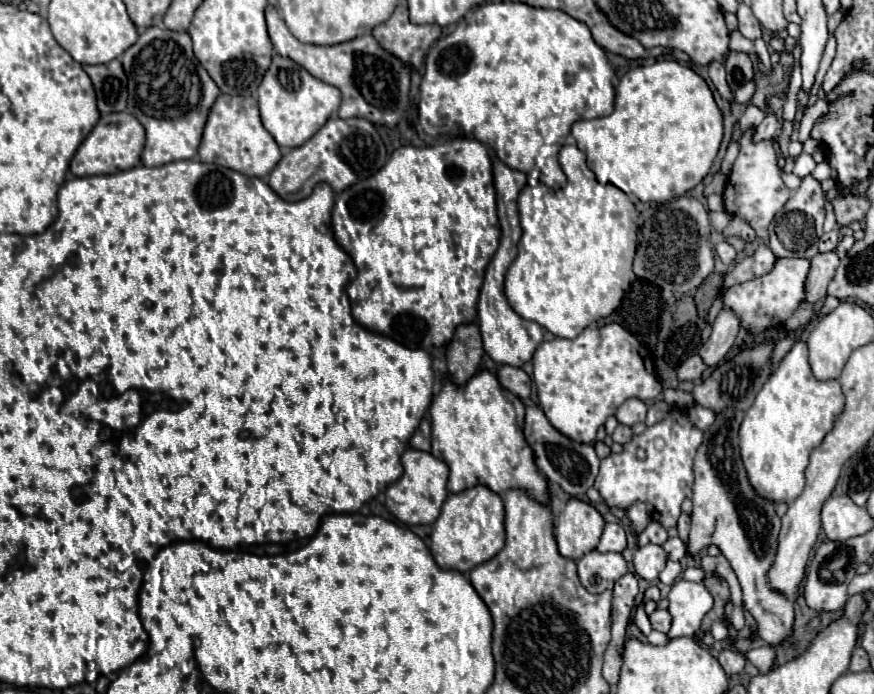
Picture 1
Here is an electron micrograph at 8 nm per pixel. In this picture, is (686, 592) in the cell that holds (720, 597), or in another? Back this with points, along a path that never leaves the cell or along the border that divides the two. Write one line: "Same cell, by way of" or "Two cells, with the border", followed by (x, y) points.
Two cells, with the border (700, 632), (702, 619), (713, 607), (713, 597), (703, 583)

